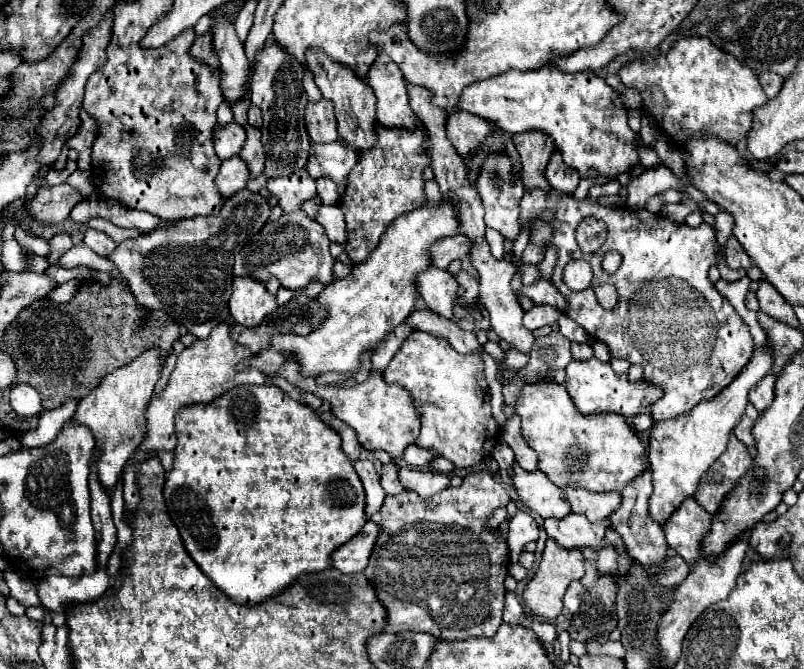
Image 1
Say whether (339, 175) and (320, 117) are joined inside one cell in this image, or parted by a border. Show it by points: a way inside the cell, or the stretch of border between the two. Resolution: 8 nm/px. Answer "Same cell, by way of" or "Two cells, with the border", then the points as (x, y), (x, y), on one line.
Two cells, with the border (312, 143), (332, 143), (338, 141), (339, 139)

